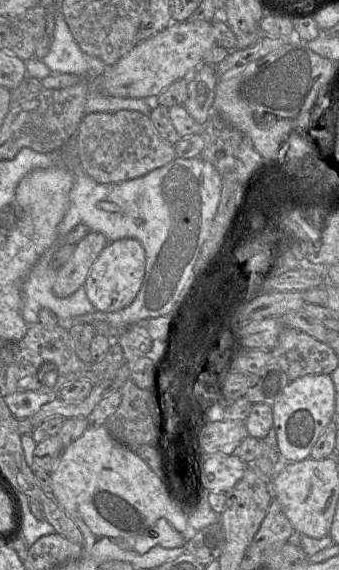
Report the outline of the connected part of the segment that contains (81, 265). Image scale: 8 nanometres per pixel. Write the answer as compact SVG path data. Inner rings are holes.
M90 231L75 245L71 257L57 270L52 287L56 297L68 297L84 285L92 265L107 243L102 233Z

